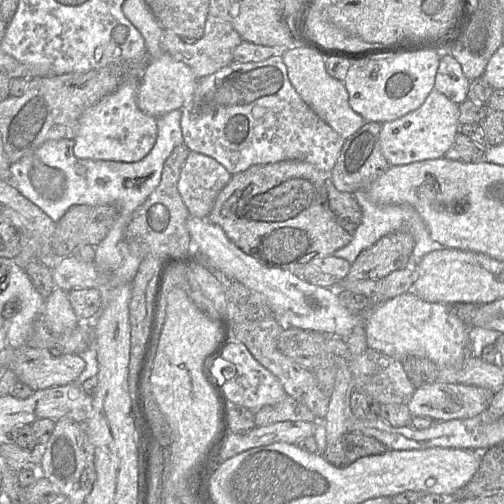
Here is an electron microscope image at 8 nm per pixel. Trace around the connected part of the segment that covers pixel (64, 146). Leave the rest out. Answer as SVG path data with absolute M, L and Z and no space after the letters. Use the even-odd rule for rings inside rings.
M176 109L157 118L155 144L138 162L80 159L74 155L75 140L48 140L18 161L10 163L11 182L55 223L74 205L117 205L119 215L105 238L95 246L94 258L102 272L114 272L124 257L133 255L125 241L125 230L134 212L159 185L165 160L177 146L184 143L181 114L182 109Z

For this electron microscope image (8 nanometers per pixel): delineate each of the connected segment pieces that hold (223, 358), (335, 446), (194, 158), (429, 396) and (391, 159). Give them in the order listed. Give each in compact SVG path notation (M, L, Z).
M231 341L212 362L210 371L229 403L244 406L253 412L266 405L275 405L287 397L280 381L263 367L241 342Z
M347 432L335 443L327 444L321 455L335 467L346 467L361 457L382 454L386 450L373 437L359 432Z
M190 151L177 188L190 216L206 218L231 174L215 159Z
M436 382L416 388L407 407L412 416L429 417L434 421L468 419L485 411L493 394L479 386Z
M432 89L417 109L398 119L381 123L381 151L391 166L442 158L452 146L459 128L458 104Z

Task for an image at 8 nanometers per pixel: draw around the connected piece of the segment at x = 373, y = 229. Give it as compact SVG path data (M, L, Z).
M357 190L353 192L353 195L362 211L361 221L355 229L351 241L344 247L336 250L333 254L334 256L341 257L352 263L361 251L372 246L383 236L395 231L407 231L412 234L415 241L414 248L406 266L412 266L414 269L425 254L445 248L430 237L424 221L410 205L378 205L372 203L369 200L366 190Z

